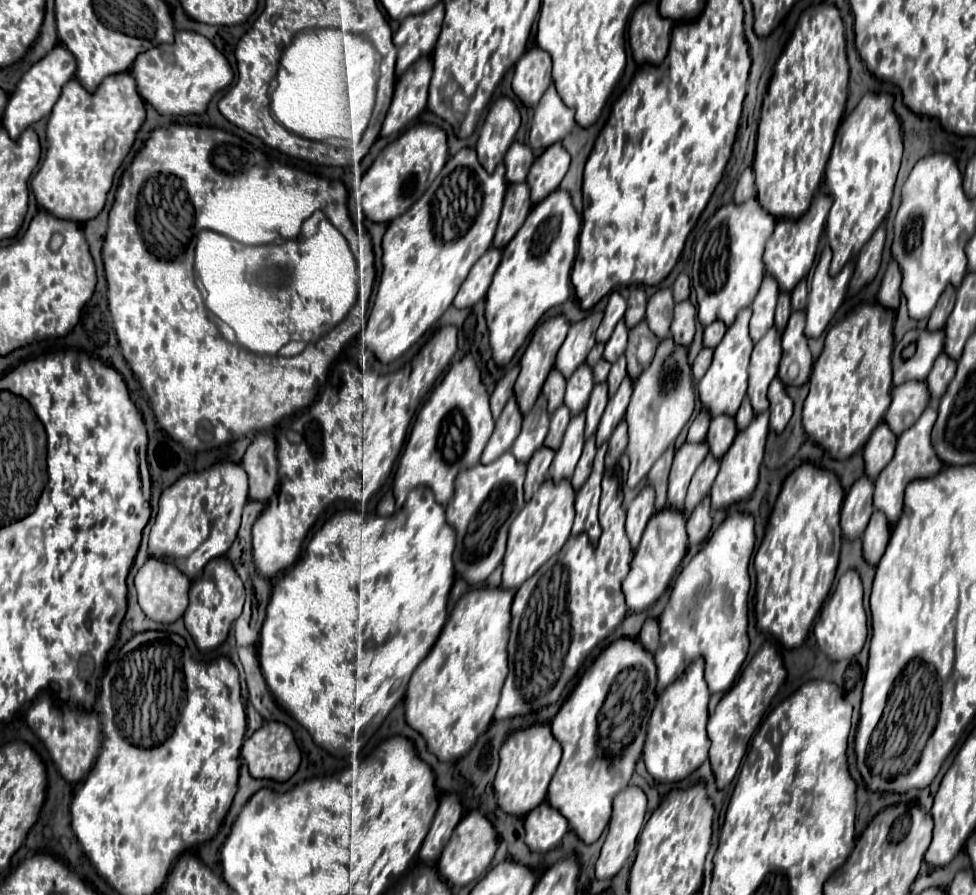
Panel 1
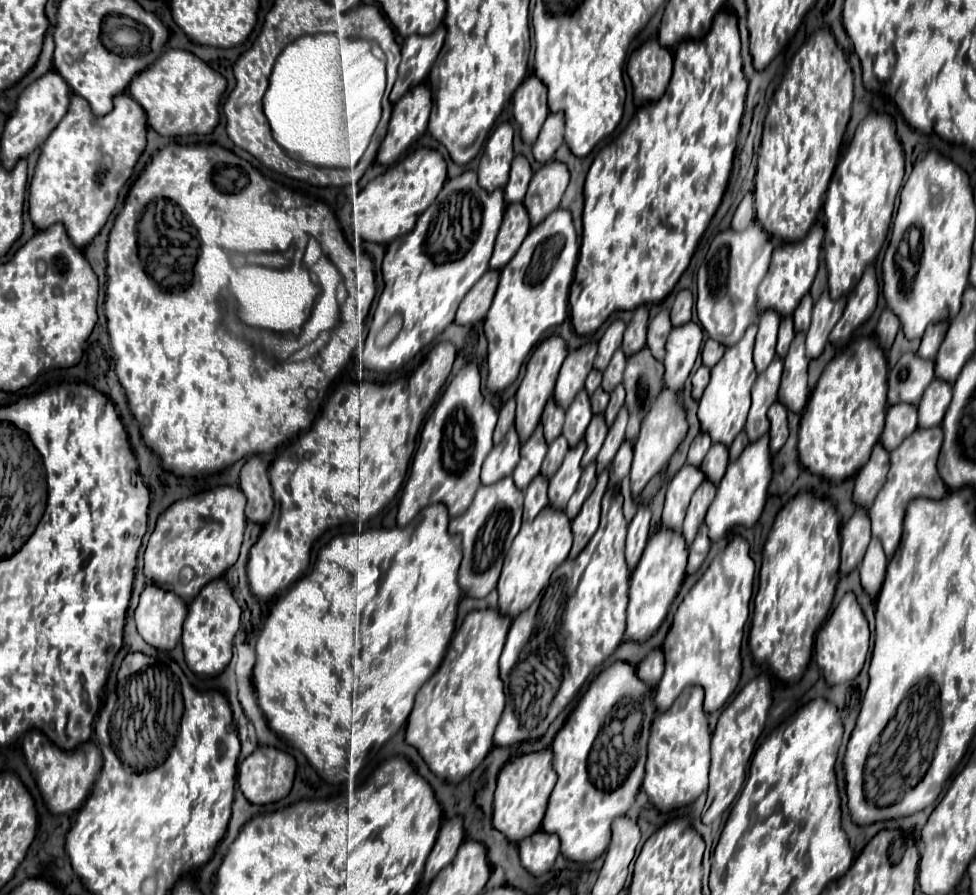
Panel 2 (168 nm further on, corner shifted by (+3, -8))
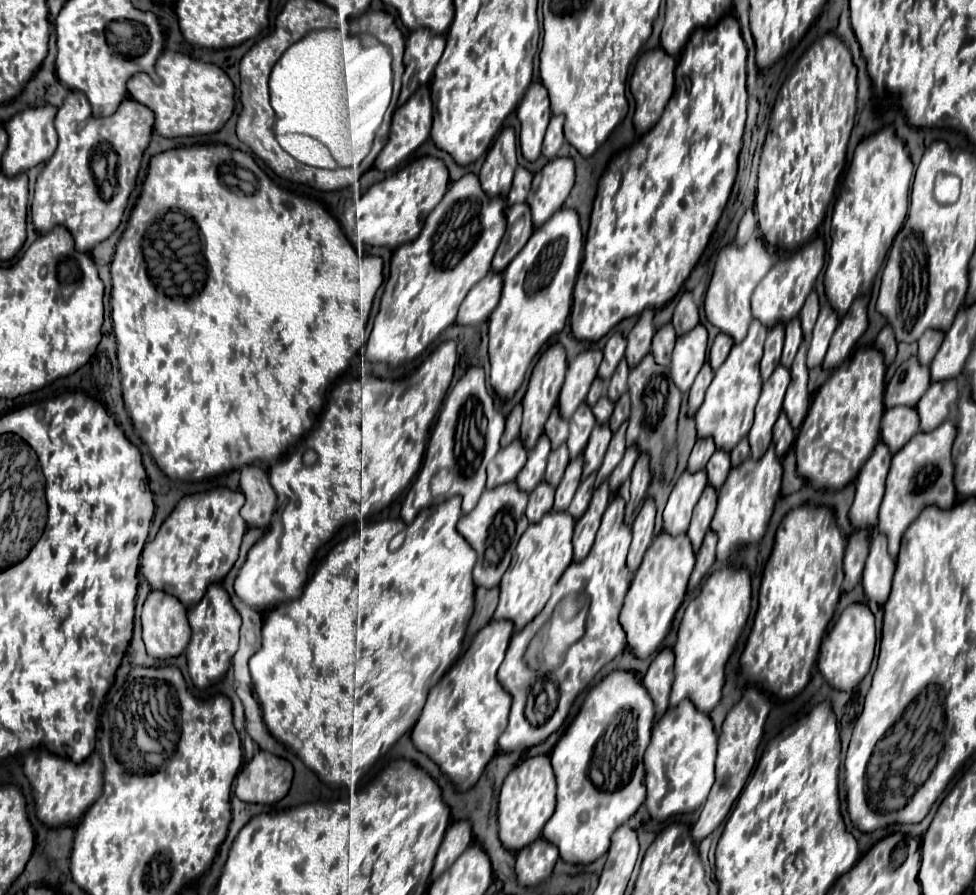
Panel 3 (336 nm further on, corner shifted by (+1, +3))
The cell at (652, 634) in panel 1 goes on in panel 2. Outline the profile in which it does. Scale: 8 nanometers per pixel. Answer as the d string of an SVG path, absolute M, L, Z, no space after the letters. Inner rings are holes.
M653 649L639 665L637 665L637 675L645 681L645 683L649 683L649 685L657 685L659 683L659 679L661 679L661 675L663 675L663 653L661 653L661 649Z

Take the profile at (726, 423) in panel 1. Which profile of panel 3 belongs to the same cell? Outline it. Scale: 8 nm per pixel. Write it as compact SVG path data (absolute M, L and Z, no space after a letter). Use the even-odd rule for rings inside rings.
M717 450L709 464L707 464L707 476L709 476L709 484L719 490L721 484L725 484L725 476L729 474L729 468L731 468L731 462L729 462L729 454L723 452L723 450Z

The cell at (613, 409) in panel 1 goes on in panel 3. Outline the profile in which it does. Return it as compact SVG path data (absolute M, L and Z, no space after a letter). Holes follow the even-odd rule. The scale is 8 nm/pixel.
M623 424L623 426L613 434L613 440L611 440L611 444L609 444L609 448L607 448L603 466L601 466L599 472L597 472L595 486L599 486L605 478L609 478L611 472L615 470L615 466L621 462L621 458L623 458L623 454L625 454L625 428L627 428L627 424Z

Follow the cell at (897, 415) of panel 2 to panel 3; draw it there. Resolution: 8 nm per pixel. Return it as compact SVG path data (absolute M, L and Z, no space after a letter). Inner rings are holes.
M897 406L883 414L881 440L887 444L891 454L899 452L919 432L919 416L915 408Z

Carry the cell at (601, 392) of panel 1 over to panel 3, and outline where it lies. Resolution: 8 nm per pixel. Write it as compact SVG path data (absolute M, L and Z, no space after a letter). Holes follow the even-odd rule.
M603 424L603 426L595 426L593 428L593 434L591 434L591 438L589 438L589 444L587 444L587 448L585 448L585 454L583 454L583 480L589 476L589 474L593 474L593 472L597 472L599 470L599 466L601 466L601 462L603 462L603 458L605 458L605 452L607 452L607 446L609 446L609 440L611 440L611 430L609 430L609 426L607 424Z

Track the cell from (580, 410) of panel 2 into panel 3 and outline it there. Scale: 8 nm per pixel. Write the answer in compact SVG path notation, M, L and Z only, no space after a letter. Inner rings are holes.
M581 404L577 408L577 412L573 414L573 418L569 420L569 426L571 426L571 434L569 434L567 446L569 446L571 460L575 460L579 454L583 454L583 450L589 442L591 430L595 426L595 416L593 416L591 408L587 404Z

